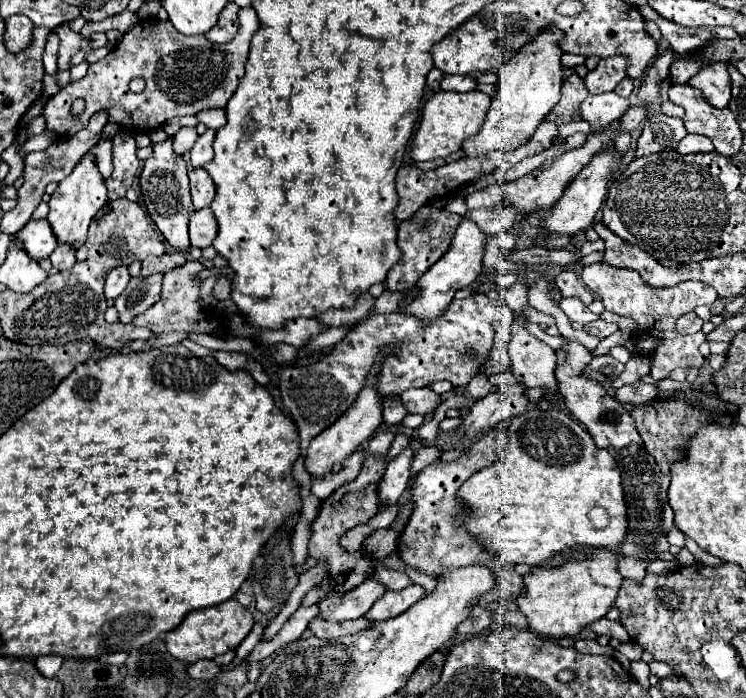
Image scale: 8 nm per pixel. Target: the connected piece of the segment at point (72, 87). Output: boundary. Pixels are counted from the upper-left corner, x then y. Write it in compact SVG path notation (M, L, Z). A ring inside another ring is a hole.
M252 7L248 9L240 9L240 29L238 35L234 37L234 41L218 45L208 41L204 35L196 35L196 37L186 37L180 35L172 23L168 21L160 21L160 19L144 19L140 23L136 23L136 27L132 27L122 41L98 63L90 65L88 75L80 81L70 81L58 95L50 97L50 101L44 107L44 117L46 117L46 129L54 131L60 137L68 137L78 133L80 129L84 129L90 121L90 117L96 111L106 111L110 117L110 123L116 123L120 129L130 131L130 133L148 133L158 129L160 125L168 123L174 117L180 115L198 115L204 109L224 109L226 103L230 101L230 97L234 95L242 75L244 75L244 65L248 59L248 49L250 49L250 39L252 35L258 31L260 27L260 19L256 17L256 11ZM134 77L144 77L146 79L146 89L142 93L132 93L128 89L128 83ZM76 99L84 99L86 101L86 109L80 115L72 113L72 103Z

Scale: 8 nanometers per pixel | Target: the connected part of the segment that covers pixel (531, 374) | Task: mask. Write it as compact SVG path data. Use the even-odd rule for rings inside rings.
M516 313L516 323L512 325L510 339L510 359L514 377L526 387L546 387L550 393L556 393L558 383L554 377L554 359L556 353L544 341L530 335L524 325L528 321Z

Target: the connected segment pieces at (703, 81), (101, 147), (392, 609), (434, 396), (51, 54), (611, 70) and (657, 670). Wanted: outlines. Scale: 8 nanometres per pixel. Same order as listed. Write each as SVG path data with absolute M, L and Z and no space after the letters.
M712 63L702 67L690 81L692 87L700 89L710 105L716 109L728 107L730 101L730 75L724 63Z
M100 139L96 147L90 147L90 153L96 159L96 167L102 173L102 177L112 175L112 141L110 139Z
M414 583L406 589L400 589L400 591L388 591L384 597L380 597L372 605L372 609L366 613L366 617L372 621L386 621L386 619L398 617L408 607L412 607L416 601L420 601L424 595L426 595L424 589Z
M422 387L422 389L408 389L402 395L402 403L410 413L422 413L428 415L436 405L440 395L436 391L432 391L430 387Z
M52 33L48 37L48 43L46 43L46 49L44 49L44 69L48 75L56 75L60 69L58 69L58 35Z
M610 57L602 59L594 71L584 77L588 91L592 95L614 91L614 87L626 77L626 59L624 57Z
M652 661L652 663L650 663L650 671L652 671L654 675L658 675L660 679L662 679L662 677L674 677L674 675L676 675L674 669L672 669L668 663L664 663L664 661Z

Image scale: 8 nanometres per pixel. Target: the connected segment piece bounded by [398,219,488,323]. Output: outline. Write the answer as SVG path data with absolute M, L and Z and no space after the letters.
M464 219L460 223L460 227L456 229L454 233L454 239L452 239L452 245L450 249L446 251L446 255L436 261L436 265L432 265L422 277L420 281L414 285L418 289L418 293L414 297L404 297L402 303L400 303L400 309L398 313L406 313L406 315L414 315L416 319L420 319L422 323L432 323L436 321L444 311L446 307L450 305L450 301L454 299L456 291L458 289L464 289L468 285L472 285L480 271L482 271L482 257L484 257L484 247L486 247L486 235L478 229L478 225L470 219Z

